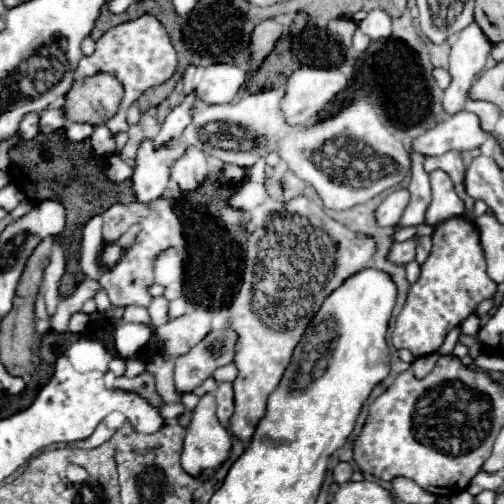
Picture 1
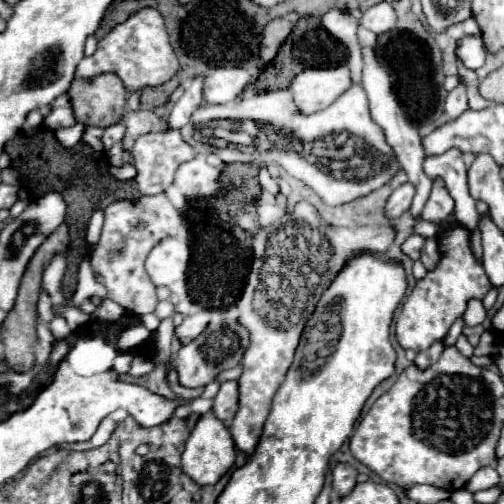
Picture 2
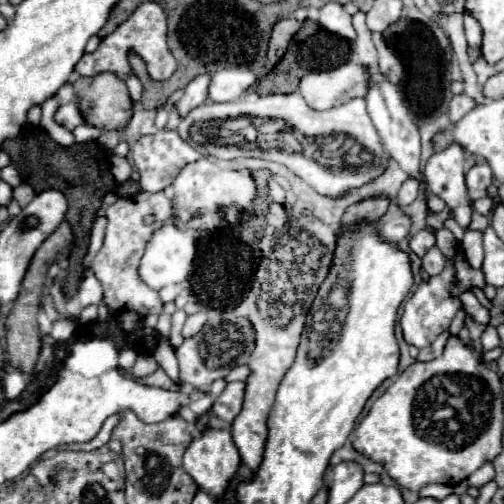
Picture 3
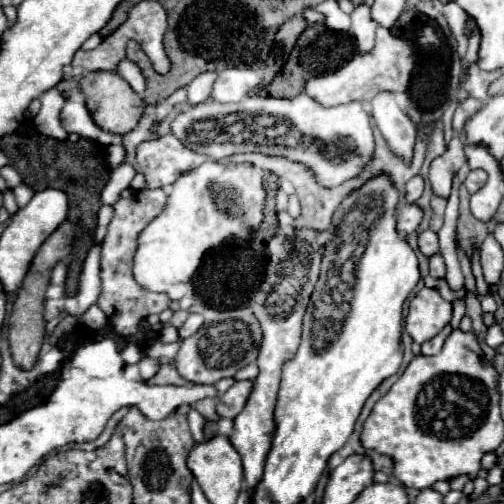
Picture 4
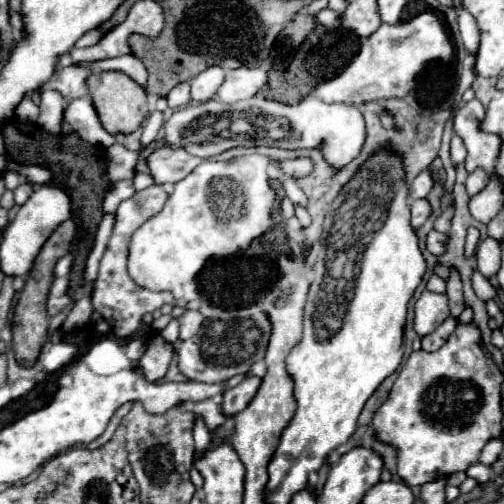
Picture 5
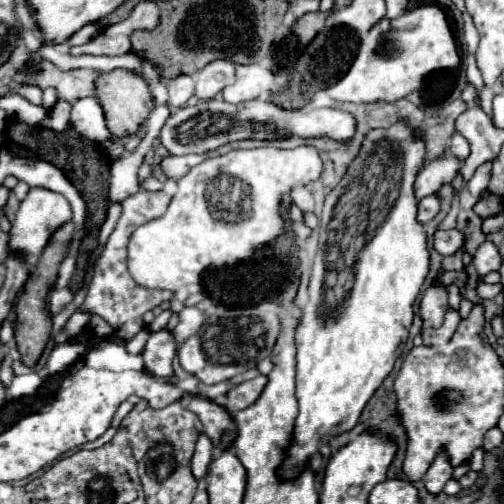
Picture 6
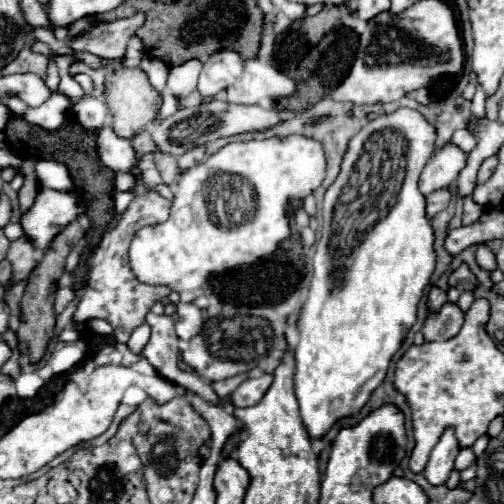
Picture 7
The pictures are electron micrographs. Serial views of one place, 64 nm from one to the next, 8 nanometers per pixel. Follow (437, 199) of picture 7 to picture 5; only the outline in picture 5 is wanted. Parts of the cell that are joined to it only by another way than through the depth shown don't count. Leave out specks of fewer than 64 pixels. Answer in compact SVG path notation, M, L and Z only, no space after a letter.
M424 198L424 200L414 200L412 204L412 226L414 228L420 228L432 214L432 206L430 202Z

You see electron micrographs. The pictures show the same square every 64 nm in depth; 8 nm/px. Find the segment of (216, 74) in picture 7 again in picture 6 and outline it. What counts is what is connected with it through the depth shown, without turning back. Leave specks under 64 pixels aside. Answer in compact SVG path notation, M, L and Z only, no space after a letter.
M214 60L196 74L196 96L200 100L210 100L232 84L232 80L236 80L236 64L230 60Z

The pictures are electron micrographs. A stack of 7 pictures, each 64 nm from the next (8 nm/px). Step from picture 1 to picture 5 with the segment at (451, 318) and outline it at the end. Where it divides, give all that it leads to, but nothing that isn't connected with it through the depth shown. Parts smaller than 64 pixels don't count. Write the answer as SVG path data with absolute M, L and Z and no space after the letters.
M424 290L414 304L414 330L422 338L434 332L448 316L450 316L448 300L438 298L436 292Z

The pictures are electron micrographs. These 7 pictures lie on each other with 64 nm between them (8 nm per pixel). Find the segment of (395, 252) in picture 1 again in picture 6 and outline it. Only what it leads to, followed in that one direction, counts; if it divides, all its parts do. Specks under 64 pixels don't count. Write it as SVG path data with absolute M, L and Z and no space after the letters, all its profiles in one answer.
M456 228L454 230L438 230L434 236L434 248L444 256L454 254L464 244L466 244L466 234L456 230Z

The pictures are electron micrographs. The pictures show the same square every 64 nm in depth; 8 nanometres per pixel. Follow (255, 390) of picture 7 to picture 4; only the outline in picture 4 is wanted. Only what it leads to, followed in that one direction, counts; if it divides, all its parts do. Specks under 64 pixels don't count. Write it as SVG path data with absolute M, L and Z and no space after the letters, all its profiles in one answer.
M240 380L236 382L226 394L220 396L220 402L216 406L216 412L222 418L234 418L242 412L246 400L248 400L248 392L252 392L252 380Z

